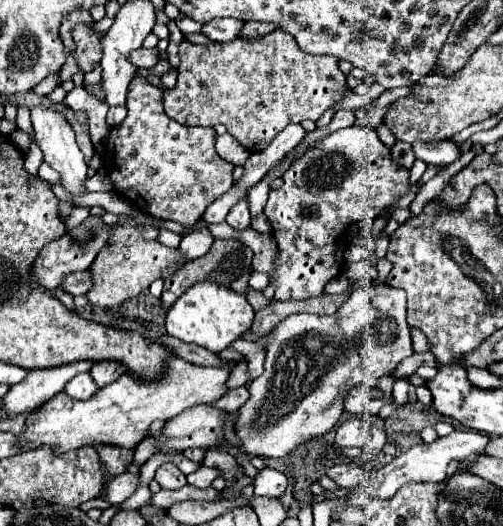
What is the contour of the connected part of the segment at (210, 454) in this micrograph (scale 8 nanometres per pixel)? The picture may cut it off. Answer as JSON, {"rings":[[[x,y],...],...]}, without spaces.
{"rings":[[[209,448],[205,452],[205,466],[217,468],[225,480],[237,478],[237,472],[239,472],[239,464],[231,454],[227,454],[223,450],[213,450],[213,448]]]}

